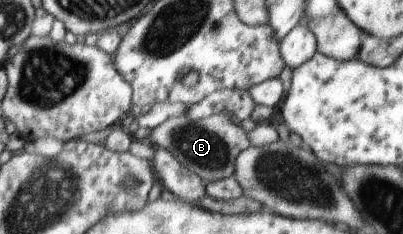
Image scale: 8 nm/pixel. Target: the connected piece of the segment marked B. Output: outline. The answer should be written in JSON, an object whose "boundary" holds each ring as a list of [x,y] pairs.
{"boundary":[[[226,112],[198,120],[188,120],[182,115],[168,118],[153,128],[144,142],[170,152],[184,168],[196,174],[204,184],[231,177],[234,172],[234,159],[250,146],[247,134]]]}

